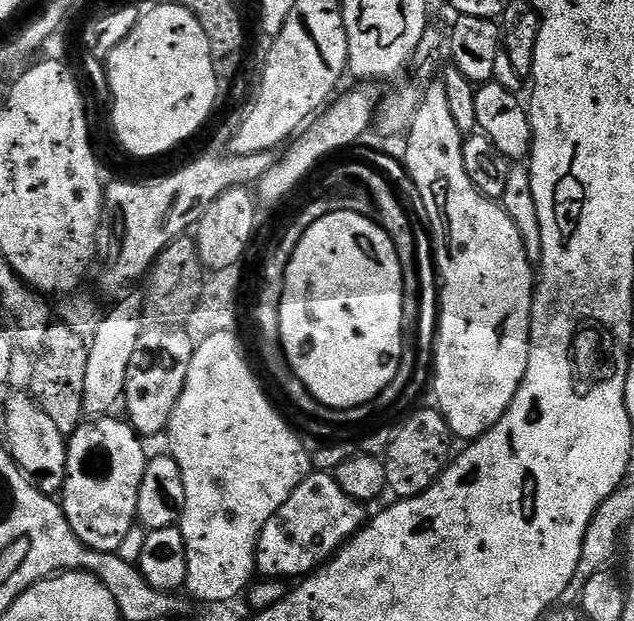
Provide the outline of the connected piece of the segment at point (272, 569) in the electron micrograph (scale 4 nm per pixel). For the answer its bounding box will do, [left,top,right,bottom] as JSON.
[255,471,369,578]

